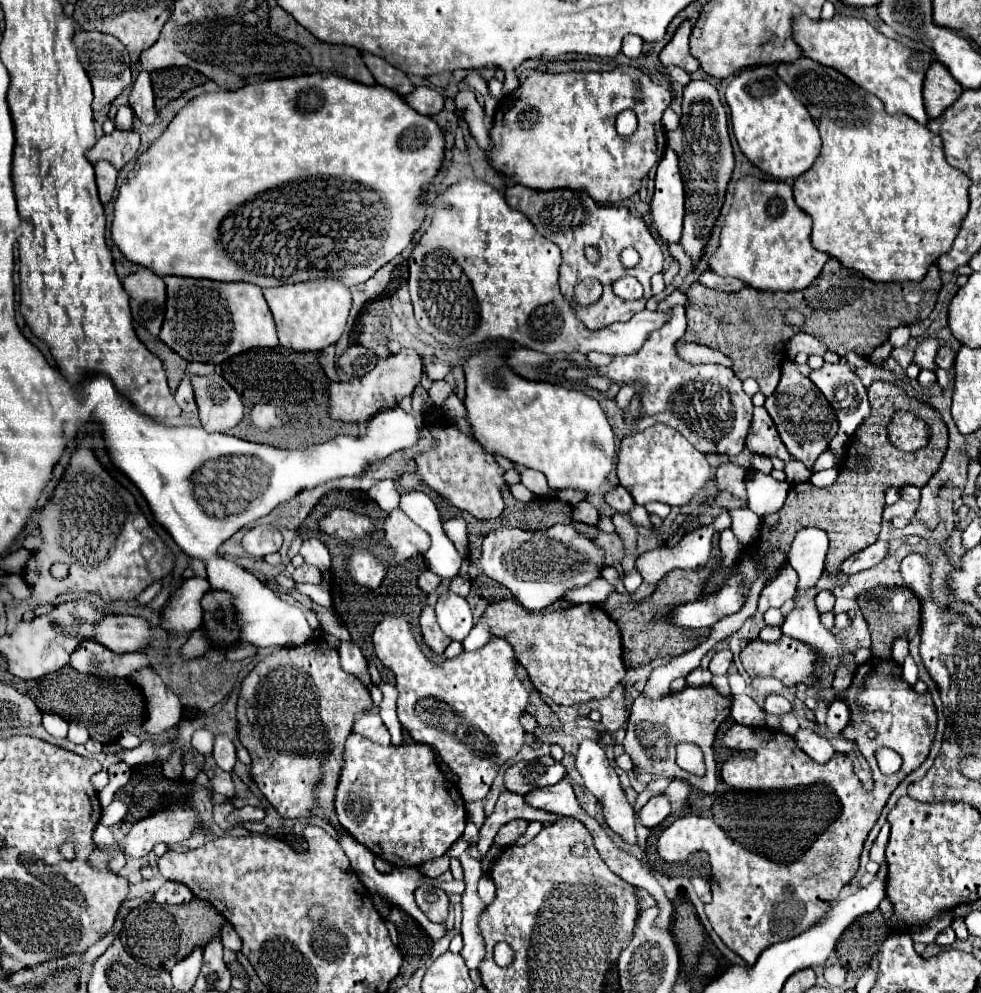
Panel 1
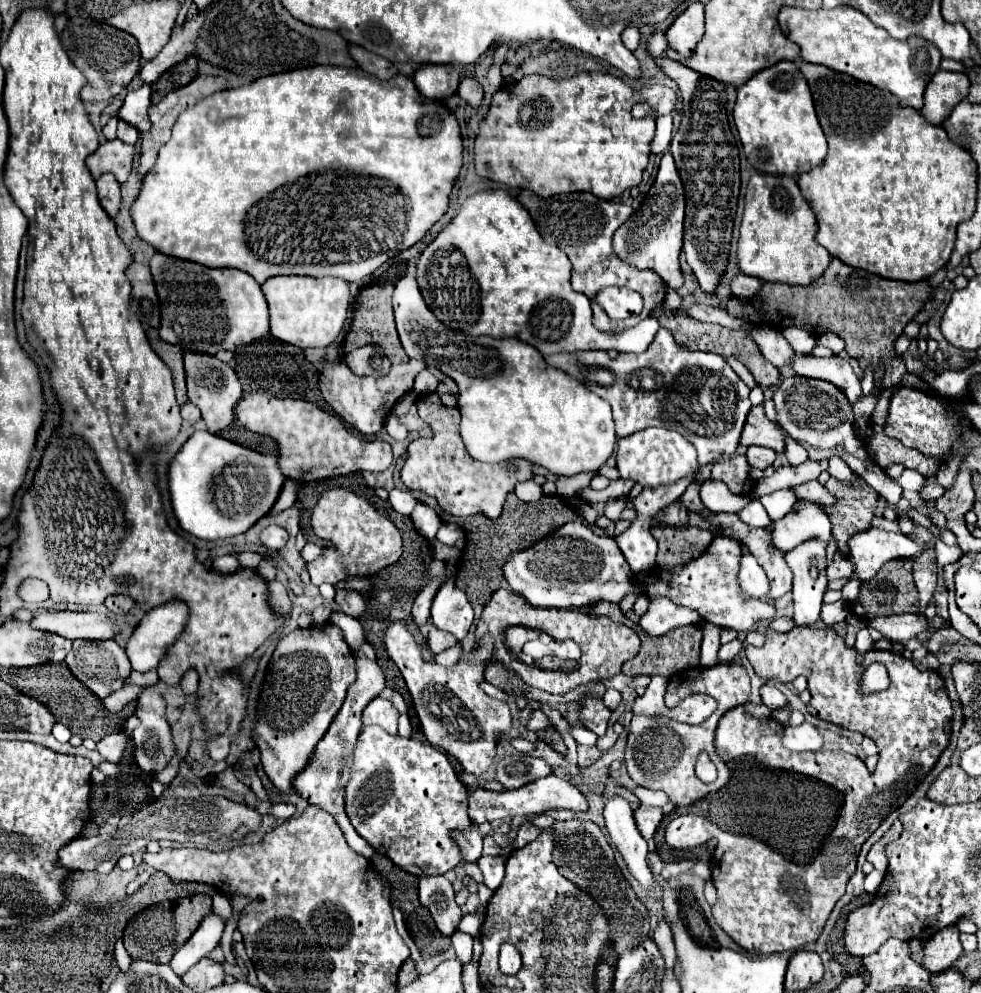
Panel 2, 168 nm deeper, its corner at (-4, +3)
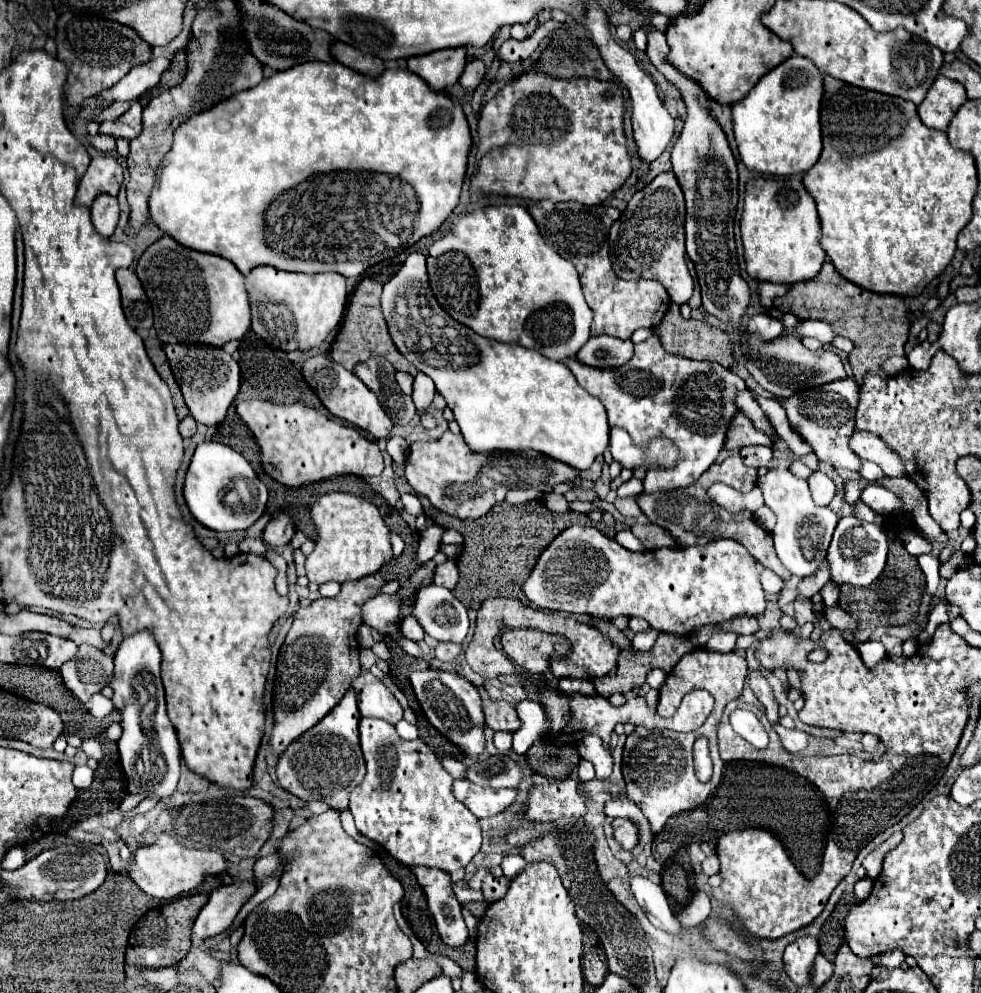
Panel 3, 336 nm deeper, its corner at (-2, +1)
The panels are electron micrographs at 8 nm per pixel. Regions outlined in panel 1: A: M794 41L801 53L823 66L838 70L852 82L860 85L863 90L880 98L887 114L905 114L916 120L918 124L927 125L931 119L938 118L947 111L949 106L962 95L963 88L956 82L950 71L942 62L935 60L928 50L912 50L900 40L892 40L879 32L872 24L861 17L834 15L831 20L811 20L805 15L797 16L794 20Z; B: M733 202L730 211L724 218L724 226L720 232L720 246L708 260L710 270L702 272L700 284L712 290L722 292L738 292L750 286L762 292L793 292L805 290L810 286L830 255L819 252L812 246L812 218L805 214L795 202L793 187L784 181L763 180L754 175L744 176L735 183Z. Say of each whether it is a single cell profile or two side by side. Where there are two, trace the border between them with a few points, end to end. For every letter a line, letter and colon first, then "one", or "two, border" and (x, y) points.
A: two, border (932, 62), (926, 70), (922, 82), (924, 107), (930, 119)
B: two, border (710, 271), (737, 278), (745, 285)

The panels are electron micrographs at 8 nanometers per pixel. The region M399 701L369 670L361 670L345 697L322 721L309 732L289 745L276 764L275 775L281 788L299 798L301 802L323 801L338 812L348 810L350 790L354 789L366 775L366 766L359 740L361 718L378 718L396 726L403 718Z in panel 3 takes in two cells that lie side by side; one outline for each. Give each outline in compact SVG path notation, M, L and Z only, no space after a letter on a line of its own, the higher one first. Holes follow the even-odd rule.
M361 670L351 688L357 690L361 718L378 718L394 726L403 718L403 708L399 701L388 686L369 670Z
M350 688L340 703L309 732L289 745L276 764L275 775L281 788L299 798L301 802L323 801L338 812L348 810L350 790L366 775L366 766L359 740L357 690Z

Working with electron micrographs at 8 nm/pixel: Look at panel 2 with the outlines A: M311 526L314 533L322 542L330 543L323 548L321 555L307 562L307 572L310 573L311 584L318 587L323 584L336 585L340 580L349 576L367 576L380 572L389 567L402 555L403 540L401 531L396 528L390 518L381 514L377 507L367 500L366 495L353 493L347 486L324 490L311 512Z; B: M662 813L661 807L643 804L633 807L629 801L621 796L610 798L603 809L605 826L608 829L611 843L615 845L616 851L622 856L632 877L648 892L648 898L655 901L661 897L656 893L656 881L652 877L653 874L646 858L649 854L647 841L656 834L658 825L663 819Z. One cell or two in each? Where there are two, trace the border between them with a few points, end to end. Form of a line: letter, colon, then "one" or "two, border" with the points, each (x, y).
A: one
B: two, border (634, 807), (632, 810), (634, 822), (639, 834), (646, 841)

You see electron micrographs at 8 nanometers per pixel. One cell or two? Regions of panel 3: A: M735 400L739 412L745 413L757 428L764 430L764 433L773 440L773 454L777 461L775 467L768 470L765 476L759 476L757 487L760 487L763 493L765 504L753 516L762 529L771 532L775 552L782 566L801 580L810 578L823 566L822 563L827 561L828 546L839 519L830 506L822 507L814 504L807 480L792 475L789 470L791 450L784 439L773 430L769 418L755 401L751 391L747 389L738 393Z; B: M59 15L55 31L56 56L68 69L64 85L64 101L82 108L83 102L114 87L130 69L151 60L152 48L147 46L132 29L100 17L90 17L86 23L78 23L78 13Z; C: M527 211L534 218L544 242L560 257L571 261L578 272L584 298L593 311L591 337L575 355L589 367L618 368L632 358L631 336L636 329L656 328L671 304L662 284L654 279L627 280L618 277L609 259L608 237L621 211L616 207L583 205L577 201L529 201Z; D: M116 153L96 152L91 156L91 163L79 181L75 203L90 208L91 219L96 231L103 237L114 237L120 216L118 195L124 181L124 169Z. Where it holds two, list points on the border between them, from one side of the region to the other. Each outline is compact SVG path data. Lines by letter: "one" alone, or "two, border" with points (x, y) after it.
A: two, border (764, 504), (776, 517), (773, 529), (770, 531)
B: one
C: two, border (591, 336), (609, 335), (619, 339), (630, 340)
D: two, border (115, 196), (102, 192), (89, 207)

